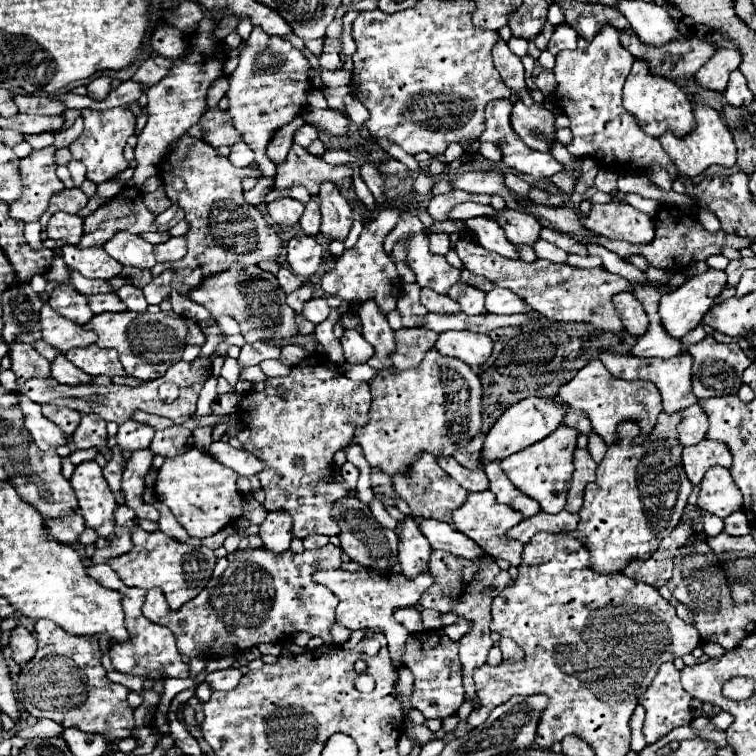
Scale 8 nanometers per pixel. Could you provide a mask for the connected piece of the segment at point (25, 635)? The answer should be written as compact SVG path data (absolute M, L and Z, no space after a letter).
M17 627L11 631L9 647L13 649L13 661L17 665L25 665L35 657L37 637L31 631L27 631L25 627Z

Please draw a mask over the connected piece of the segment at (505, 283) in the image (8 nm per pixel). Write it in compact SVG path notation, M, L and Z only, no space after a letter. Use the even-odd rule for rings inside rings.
M459 239L455 247L459 259L463 261L463 267L469 269L475 275L481 275L489 279L491 283L511 289L519 297L525 299L525 303L541 313L543 317L559 323L591 323L599 331L617 333L619 337L625 335L625 325L619 317L619 313L613 307L613 297L617 293L633 293L633 287L627 279L609 273L603 267L597 269L579 269L571 265L557 265L545 259L537 259L535 263L505 259L497 253L491 253L483 249L475 239Z

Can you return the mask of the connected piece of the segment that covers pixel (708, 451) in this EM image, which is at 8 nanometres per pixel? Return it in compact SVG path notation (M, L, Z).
M703 439L697 445L685 447L681 453L685 475L693 485L699 485L705 471L715 465L729 469L733 463L731 459L733 457L731 457L729 449L725 449L725 445L721 445L719 441L709 441L709 439Z

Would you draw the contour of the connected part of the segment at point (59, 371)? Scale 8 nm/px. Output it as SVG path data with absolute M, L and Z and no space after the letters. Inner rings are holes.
M59 355L51 363L51 371L53 371L53 377L57 379L57 383L61 383L61 385L89 385L89 383L93 383L91 377L87 373L83 373L81 369L77 369L73 363L69 363L65 359L65 355Z

